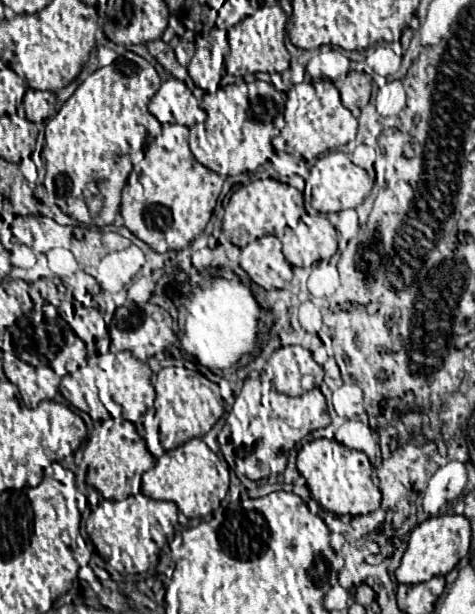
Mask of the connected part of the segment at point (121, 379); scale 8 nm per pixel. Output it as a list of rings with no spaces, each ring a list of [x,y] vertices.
[[[119,352],[115,369],[117,372],[111,384],[111,396],[123,408],[125,420],[139,422],[155,400],[151,368],[139,362],[131,352]]]

